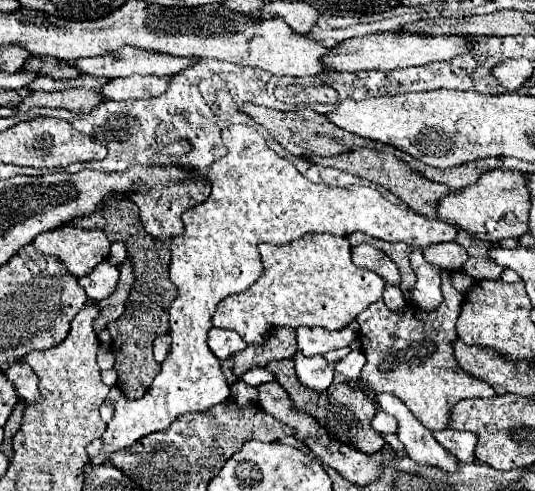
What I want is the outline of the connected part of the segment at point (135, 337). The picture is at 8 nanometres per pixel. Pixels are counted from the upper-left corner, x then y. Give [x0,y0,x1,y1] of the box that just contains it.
[70,196,176,400]

